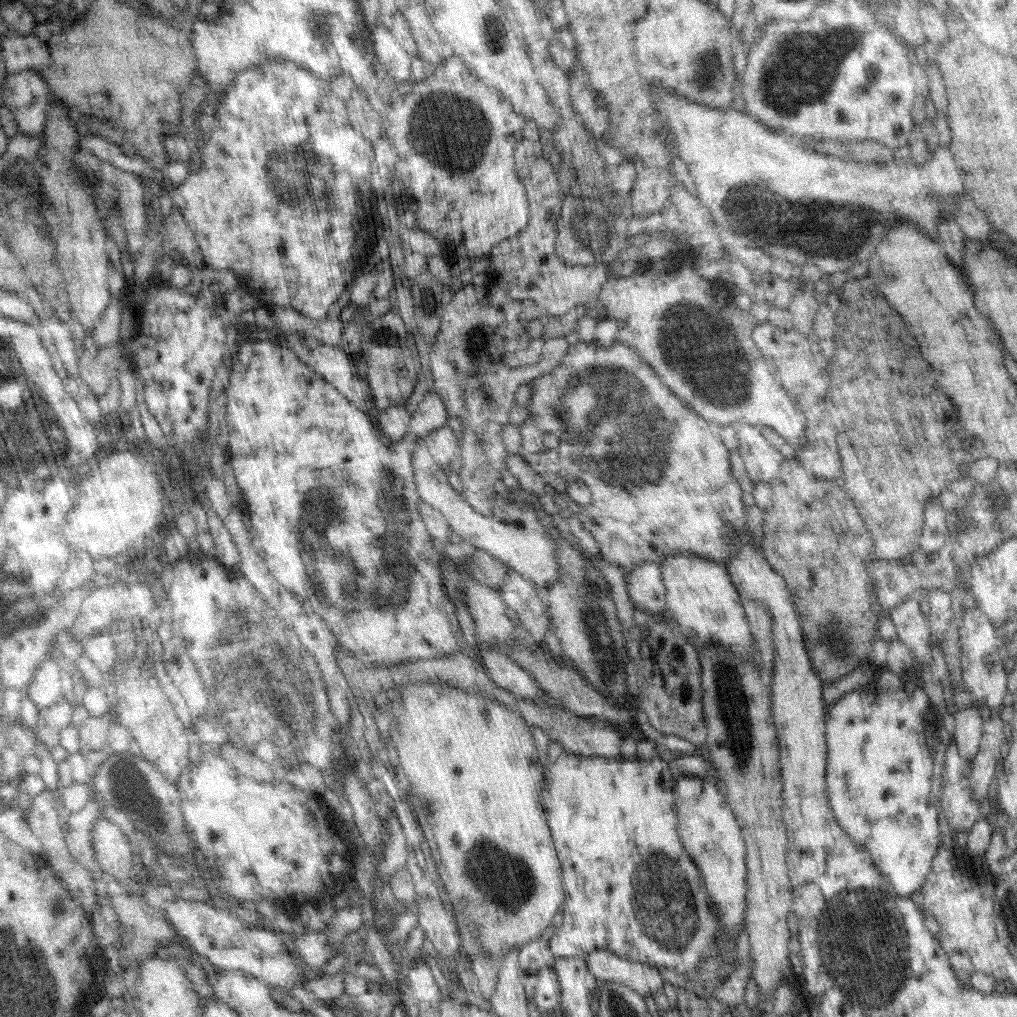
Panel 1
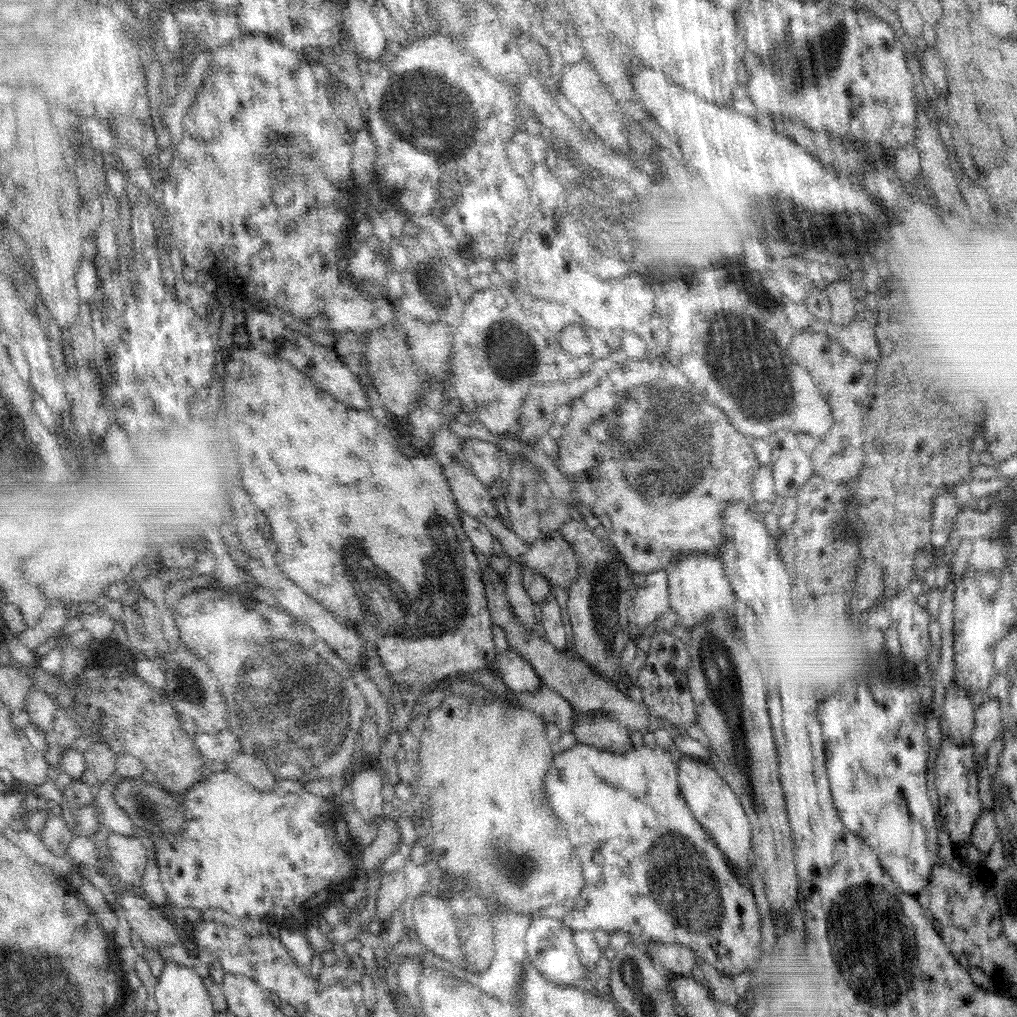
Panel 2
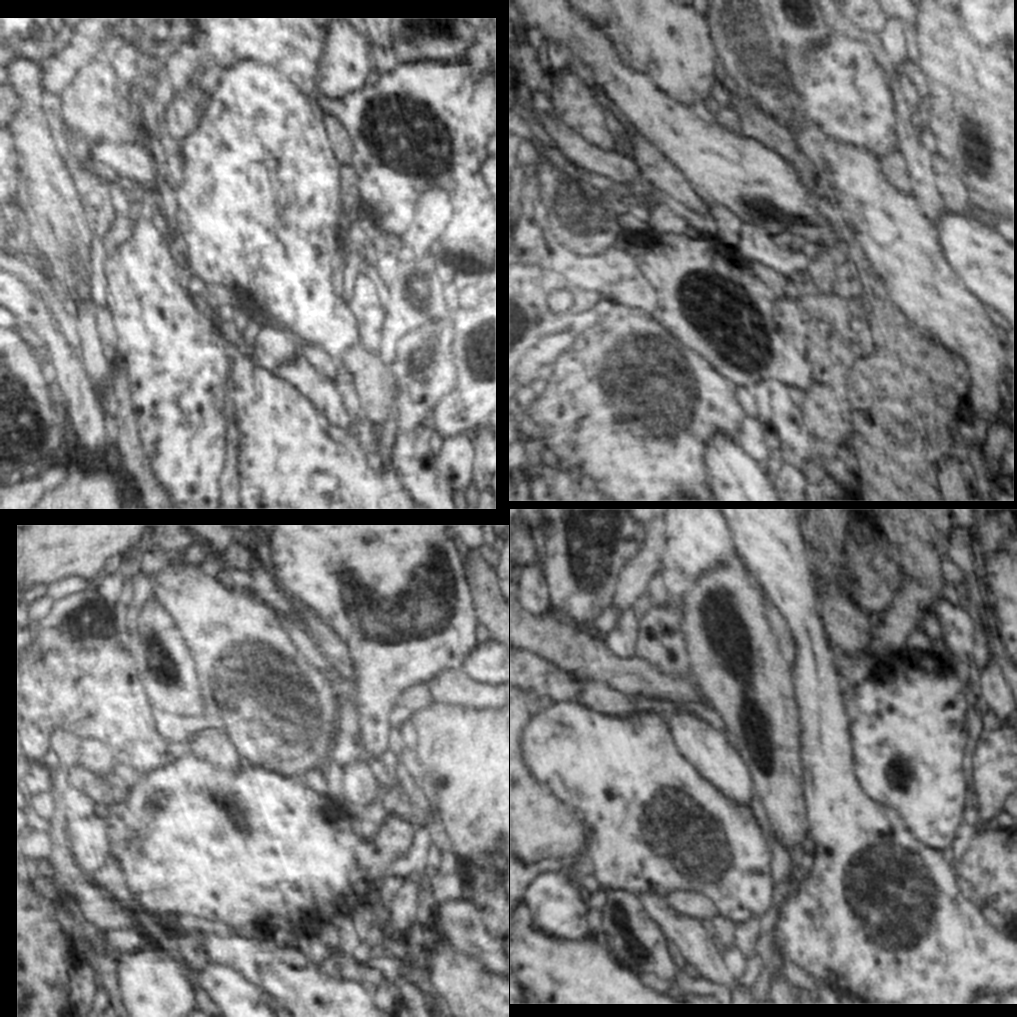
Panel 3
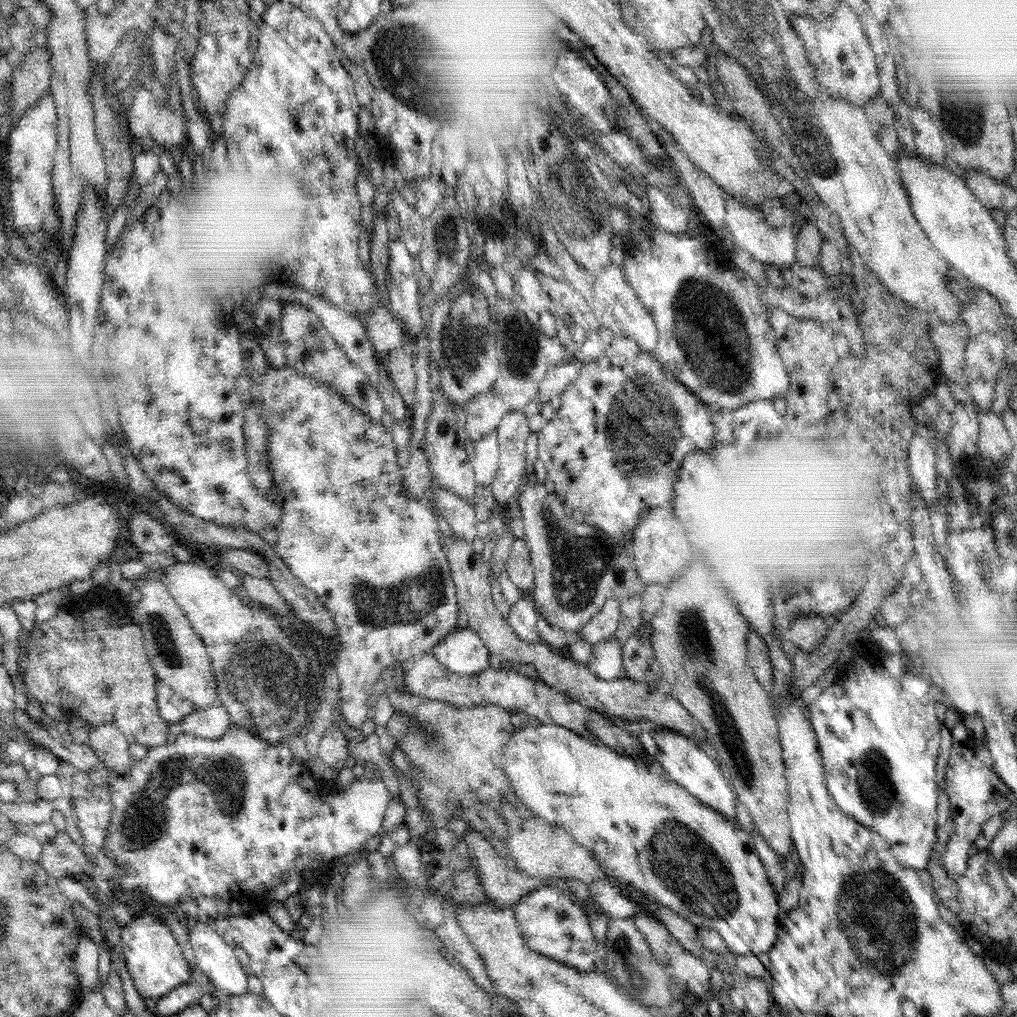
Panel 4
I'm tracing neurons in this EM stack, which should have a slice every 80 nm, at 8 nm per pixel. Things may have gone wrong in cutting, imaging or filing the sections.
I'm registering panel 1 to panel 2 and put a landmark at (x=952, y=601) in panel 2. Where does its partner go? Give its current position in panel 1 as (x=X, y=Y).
(x=958, y=607)

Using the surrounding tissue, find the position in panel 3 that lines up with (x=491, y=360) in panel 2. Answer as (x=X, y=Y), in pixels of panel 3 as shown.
(x=475, y=362)

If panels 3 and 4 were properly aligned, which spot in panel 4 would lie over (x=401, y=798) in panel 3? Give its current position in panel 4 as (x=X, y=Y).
(x=373, y=776)

